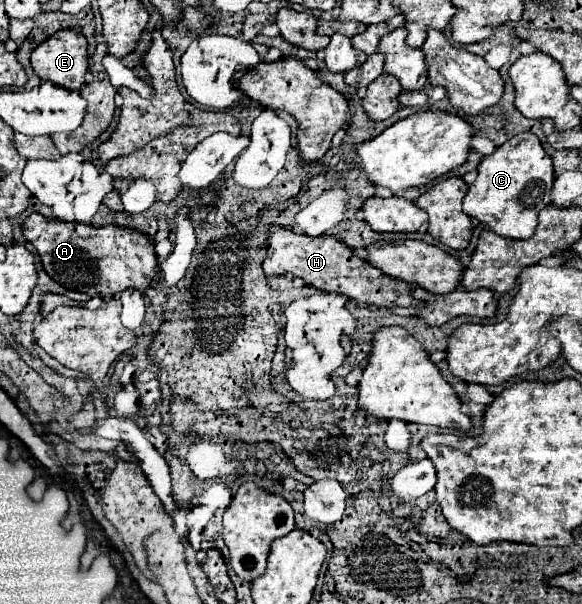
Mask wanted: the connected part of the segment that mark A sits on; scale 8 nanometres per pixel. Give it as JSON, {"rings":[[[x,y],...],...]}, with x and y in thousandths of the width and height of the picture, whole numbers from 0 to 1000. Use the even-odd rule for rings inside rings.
{"rings":[[[57,353],[43,363],[36,379],[43,396],[64,412],[74,445],[91,465],[98,465],[112,478],[143,482],[156,492],[170,488],[187,495],[218,475],[229,475],[246,485],[253,475],[259,475],[273,449],[266,412],[256,392],[222,376],[160,376],[143,369],[81,363],[70,353]]]}

